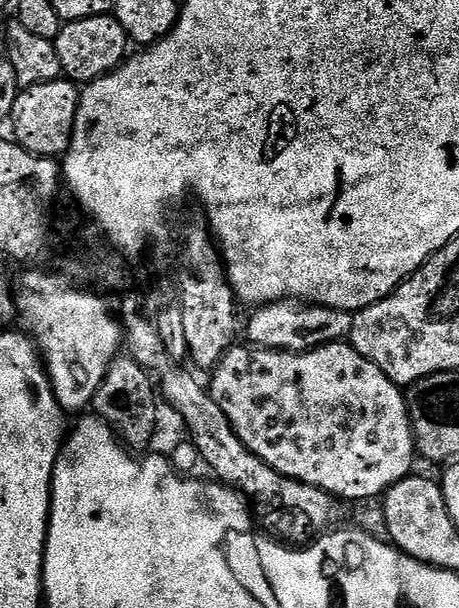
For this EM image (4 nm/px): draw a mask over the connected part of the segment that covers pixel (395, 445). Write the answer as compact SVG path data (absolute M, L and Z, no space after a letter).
M348 341L328 342L318 350L309 350L306 354L291 354L280 350L263 350L252 344L235 344L221 358L220 364L214 367L213 379L207 382L207 389L213 399L223 408L227 420L232 424L234 432L251 448L253 454L258 454L275 472L288 478L299 480L303 484L311 484L323 492L333 495L338 500L350 498L353 502L361 502L364 498L380 499L385 491L394 483L410 477L414 473L413 461L418 461L417 442L413 439L413 425L409 419L409 404L402 387L397 386L369 359L365 359L350 345Z

